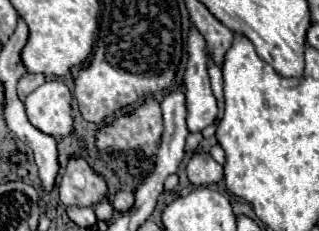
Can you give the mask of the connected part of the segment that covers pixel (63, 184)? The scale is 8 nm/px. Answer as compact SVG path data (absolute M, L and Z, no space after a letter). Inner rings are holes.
M70 156L60 180L60 200L64 206L94 206L106 196L106 182L96 176L82 156Z

